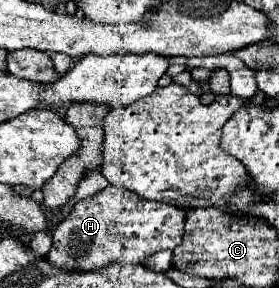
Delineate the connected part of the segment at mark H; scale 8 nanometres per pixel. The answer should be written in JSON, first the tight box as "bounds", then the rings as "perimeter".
{"bounds":[47,184,185,270],"perimeter":[[[109,184],[103,192],[97,192],[95,196],[89,196],[85,200],[79,200],[71,214],[55,228],[53,232],[53,246],[47,254],[47,260],[57,268],[69,268],[69,270],[95,270],[103,264],[109,264],[109,260],[123,260],[123,262],[143,262],[143,258],[161,252],[161,250],[173,250],[179,246],[179,240],[183,238],[183,226],[185,226],[185,212],[177,206],[145,200],[139,194],[127,190],[127,188],[115,188]]]}

